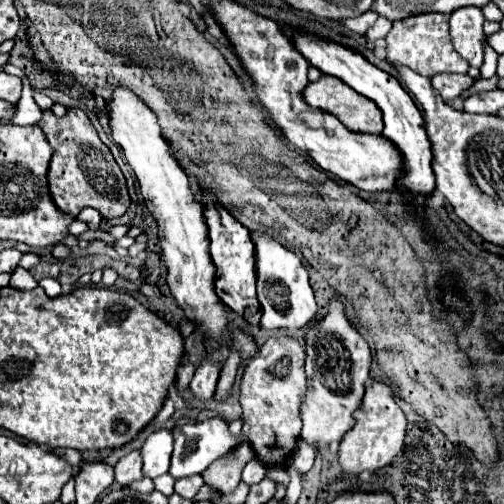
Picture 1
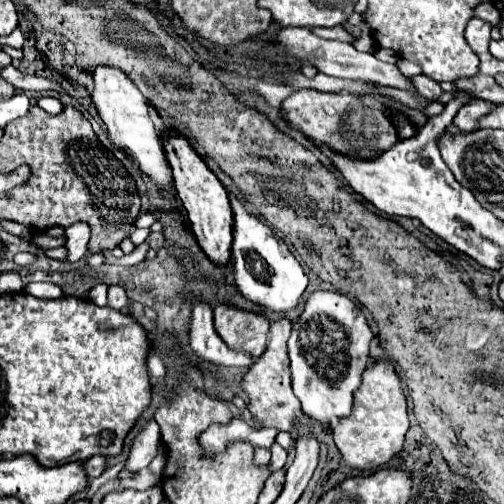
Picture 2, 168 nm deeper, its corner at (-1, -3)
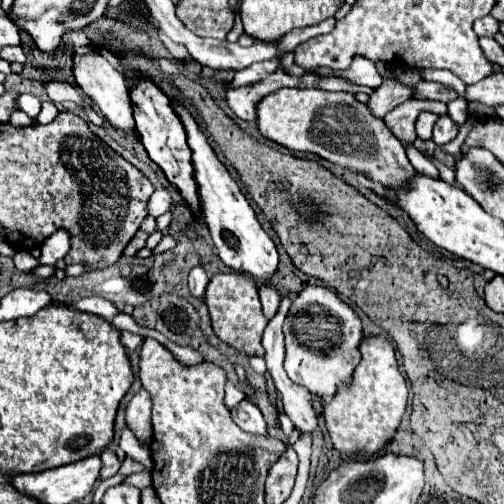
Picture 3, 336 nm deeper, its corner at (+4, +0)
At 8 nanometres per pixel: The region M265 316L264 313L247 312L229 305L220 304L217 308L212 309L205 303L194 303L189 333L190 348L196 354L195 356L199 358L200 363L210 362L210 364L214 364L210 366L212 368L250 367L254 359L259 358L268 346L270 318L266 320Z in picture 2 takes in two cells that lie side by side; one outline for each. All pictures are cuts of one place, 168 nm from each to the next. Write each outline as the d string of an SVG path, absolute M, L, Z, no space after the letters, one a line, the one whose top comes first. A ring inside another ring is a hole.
M197 302L193 304L189 334L190 348L192 348L191 350L194 351L194 354L196 354L195 356L199 358L202 364L204 364L204 362L210 362L210 364L214 364L210 366L212 368L250 367L254 362L254 358L252 358L251 354L234 351L226 346L214 327L213 309L205 303Z
M218 305L213 308L213 322L216 332L222 341L231 350L251 354L252 358L259 358L268 346L270 318L264 318L266 314L247 312L229 305Z

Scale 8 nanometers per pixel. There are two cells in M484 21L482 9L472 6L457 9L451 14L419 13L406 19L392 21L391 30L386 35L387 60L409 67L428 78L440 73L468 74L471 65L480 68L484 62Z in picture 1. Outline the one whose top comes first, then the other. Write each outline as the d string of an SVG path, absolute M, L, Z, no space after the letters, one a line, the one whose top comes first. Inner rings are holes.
M463 7L450 14L450 34L455 51L472 67L480 68L484 62L484 21L482 9L478 7Z
M436 12L419 13L406 19L392 21L391 30L386 35L387 60L409 67L417 74L428 78L440 73L468 74L469 62L455 51L451 40L449 21L450 14Z

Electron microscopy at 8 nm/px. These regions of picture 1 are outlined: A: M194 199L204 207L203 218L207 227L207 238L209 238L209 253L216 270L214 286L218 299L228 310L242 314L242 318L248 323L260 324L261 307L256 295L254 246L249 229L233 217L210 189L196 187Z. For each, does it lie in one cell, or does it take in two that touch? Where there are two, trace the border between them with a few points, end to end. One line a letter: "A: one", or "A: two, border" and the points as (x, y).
A: one

